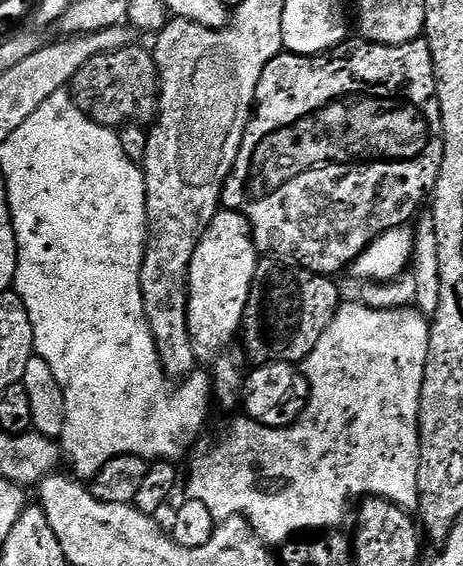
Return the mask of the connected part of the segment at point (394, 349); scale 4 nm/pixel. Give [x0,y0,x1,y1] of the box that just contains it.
[186,300,432,547]

